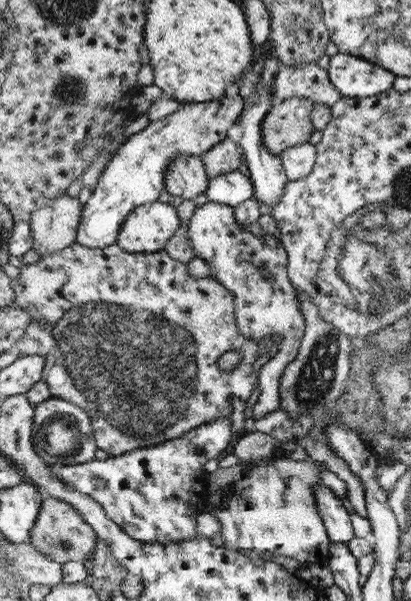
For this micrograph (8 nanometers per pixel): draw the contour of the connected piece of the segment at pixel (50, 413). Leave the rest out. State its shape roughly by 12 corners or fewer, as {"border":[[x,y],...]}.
{"border":[[54,396],[37,405],[33,442],[48,465],[96,461],[90,413]]}

